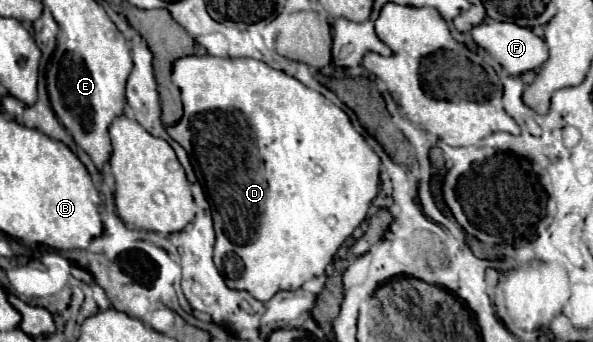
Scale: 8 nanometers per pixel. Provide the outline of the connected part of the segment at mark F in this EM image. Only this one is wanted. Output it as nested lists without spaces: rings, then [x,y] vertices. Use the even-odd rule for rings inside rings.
[[[484,20],[482,24],[472,28],[472,36],[474,36],[474,42],[478,46],[482,46],[486,52],[490,52],[494,56],[494,60],[500,62],[500,66],[510,76],[520,76],[520,74],[524,74],[528,70],[536,70],[548,60],[548,48],[546,48],[544,40],[540,36],[532,34],[528,28],[520,28],[516,24]]]

